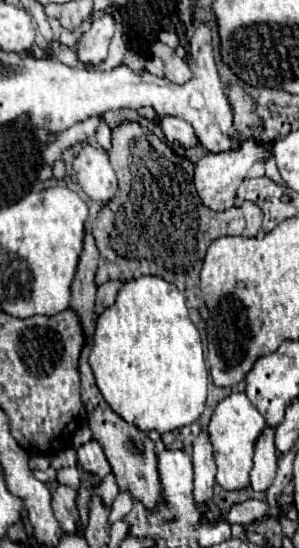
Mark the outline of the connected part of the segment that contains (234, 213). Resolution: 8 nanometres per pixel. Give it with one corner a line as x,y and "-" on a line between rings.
127,121
113,129
113,149
109,151
109,161
119,179
119,193
99,211
97,219
91,225
93,237
101,253
95,283
99,285
99,283
105,283
107,279
127,281
125,277
137,279
143,275
165,277
165,281
175,283
185,293
189,315
195,323
199,323
201,321
199,309
203,305
203,299
199,299
201,297
199,271
201,271
201,263
207,247
211,245
211,241
223,235
255,237
261,229
261,219
263,219
261,209
251,201
245,201
241,207
231,207
221,213
207,209
201,203
193,185
195,165
187,157
179,157
169,145
165,145
159,137
155,137
149,129
141,127
139,123

